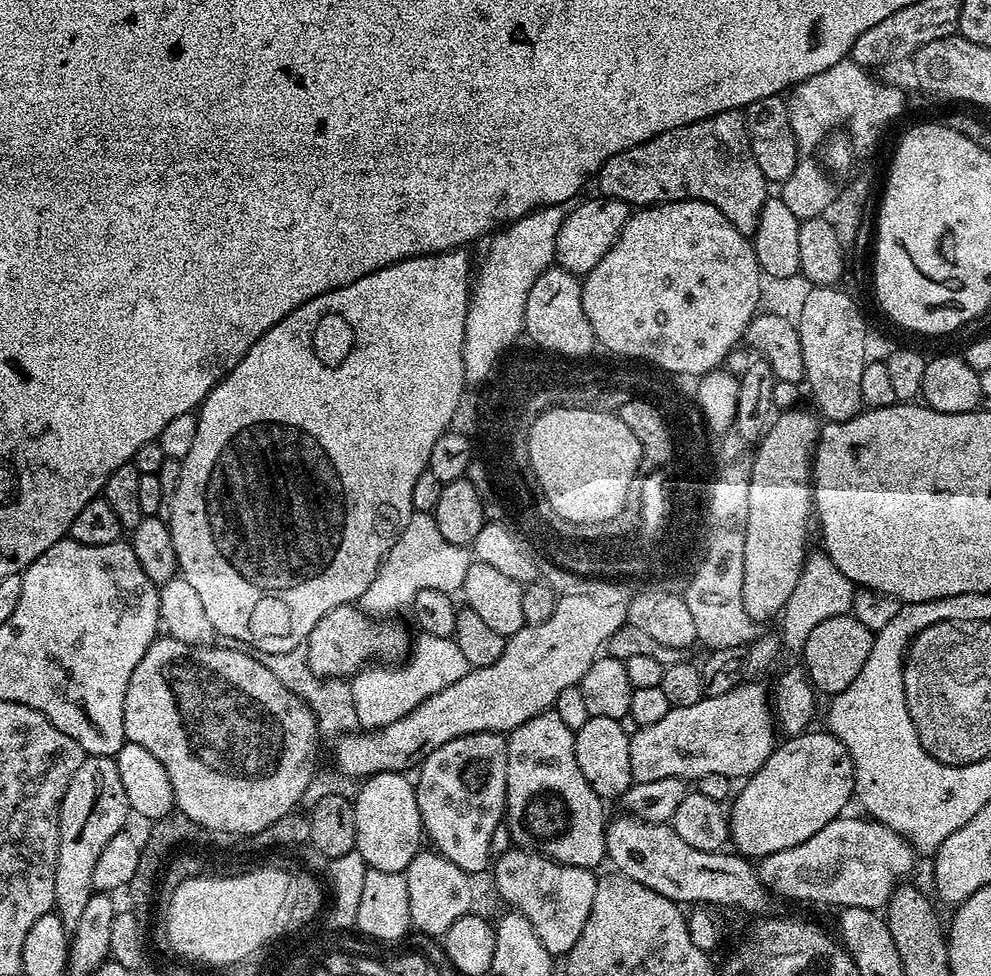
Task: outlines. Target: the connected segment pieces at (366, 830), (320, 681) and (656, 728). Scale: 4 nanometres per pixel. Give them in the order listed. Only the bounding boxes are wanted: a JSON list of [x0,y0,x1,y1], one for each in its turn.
[[354,772,425,872],[255,647,360,738],[628,682,778,784]]

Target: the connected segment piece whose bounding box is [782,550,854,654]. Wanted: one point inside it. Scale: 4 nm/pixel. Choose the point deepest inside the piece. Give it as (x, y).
(823, 591)

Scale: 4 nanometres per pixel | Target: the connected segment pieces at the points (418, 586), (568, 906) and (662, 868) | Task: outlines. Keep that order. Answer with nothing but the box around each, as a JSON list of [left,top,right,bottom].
[[358,514,474,618],[491,846,597,958],[604,814,771,914]]

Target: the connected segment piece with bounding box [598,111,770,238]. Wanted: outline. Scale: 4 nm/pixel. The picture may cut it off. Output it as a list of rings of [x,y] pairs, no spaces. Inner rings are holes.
[[[739,111],[719,112],[693,124],[678,126],[666,134],[658,134],[653,140],[647,140],[638,146],[630,146],[630,150],[614,154],[600,167],[599,180],[601,197],[621,200],[629,206],[701,200],[717,208],[743,236],[749,238],[756,232],[758,214],[762,214],[764,201],[770,195],[768,179],[762,174],[762,170],[758,170],[758,162],[754,162],[754,150],[750,150],[748,127]]]

